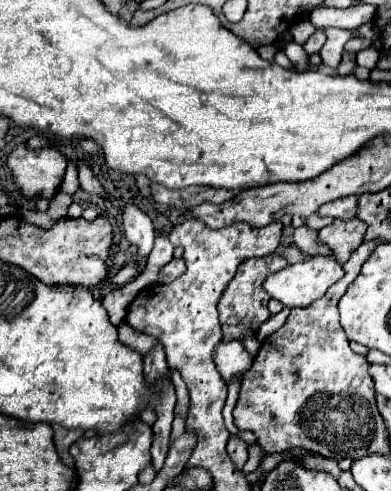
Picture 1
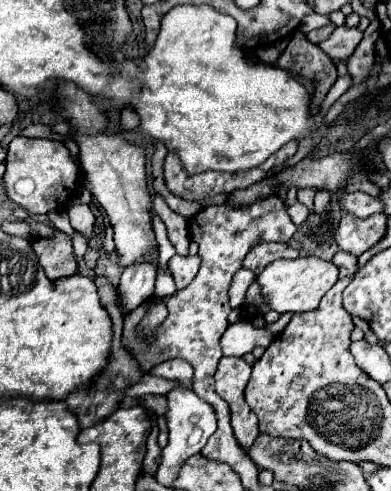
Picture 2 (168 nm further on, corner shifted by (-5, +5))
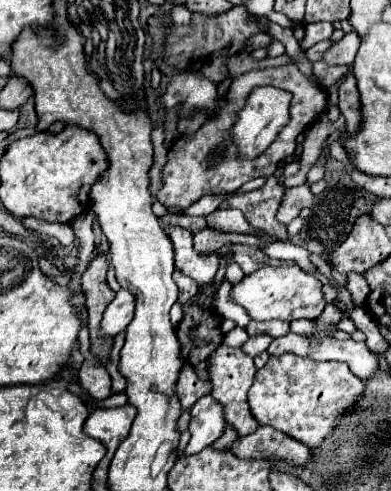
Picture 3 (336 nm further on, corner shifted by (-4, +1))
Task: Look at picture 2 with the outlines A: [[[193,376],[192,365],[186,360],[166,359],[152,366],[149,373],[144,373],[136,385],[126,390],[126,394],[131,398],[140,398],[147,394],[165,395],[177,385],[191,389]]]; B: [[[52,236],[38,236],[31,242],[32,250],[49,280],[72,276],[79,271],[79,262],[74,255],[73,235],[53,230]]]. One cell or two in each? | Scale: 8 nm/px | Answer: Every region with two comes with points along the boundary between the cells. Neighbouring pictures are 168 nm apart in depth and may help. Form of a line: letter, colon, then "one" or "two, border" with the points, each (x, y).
A: two, border (149, 373), (166, 377), (178, 384)
B: one

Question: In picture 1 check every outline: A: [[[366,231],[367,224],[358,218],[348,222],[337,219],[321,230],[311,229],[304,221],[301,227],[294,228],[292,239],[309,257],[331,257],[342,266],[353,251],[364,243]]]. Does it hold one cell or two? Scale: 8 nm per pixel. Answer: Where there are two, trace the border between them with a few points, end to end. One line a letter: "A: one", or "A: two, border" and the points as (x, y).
A: two, border (318, 230), (318, 238), (332, 251), (334, 257)

